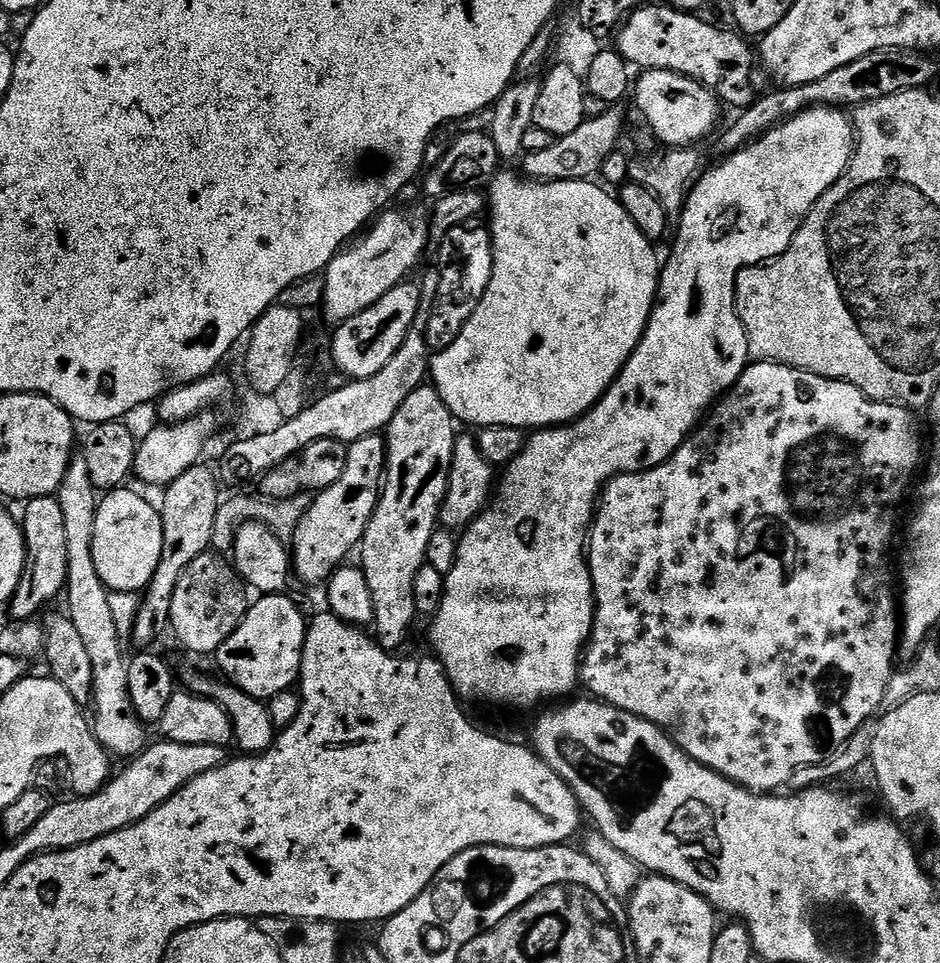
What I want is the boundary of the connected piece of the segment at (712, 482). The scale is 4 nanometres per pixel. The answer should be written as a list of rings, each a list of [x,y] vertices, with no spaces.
[[[749,363],[744,373],[737,378],[736,385],[711,409],[707,417],[708,424],[707,420],[701,423],[670,459],[653,468],[647,468],[645,472],[627,472],[625,476],[615,476],[604,485],[588,534],[588,569],[592,575],[592,585],[596,595],[596,617],[592,627],[592,639],[585,647],[580,665],[583,687],[588,687],[592,691],[589,693],[595,699],[663,728],[668,733],[668,737],[690,758],[752,792],[775,793],[783,789],[780,788],[783,784],[785,787],[791,781],[794,770],[835,756],[857,730],[869,723],[868,719],[875,712],[881,711],[880,703],[892,680],[894,671],[892,663],[896,660],[896,652],[898,653],[898,588],[894,583],[893,569],[892,572],[888,569],[888,555],[892,552],[892,539],[896,536],[896,511],[899,510],[900,503],[903,502],[904,495],[912,484],[912,475],[920,464],[920,432],[916,429],[916,420],[912,416],[915,415],[909,409],[902,408],[899,404],[883,404],[872,400],[866,394],[862,394],[862,390],[841,380],[827,380],[813,372],[791,368],[788,364]]]

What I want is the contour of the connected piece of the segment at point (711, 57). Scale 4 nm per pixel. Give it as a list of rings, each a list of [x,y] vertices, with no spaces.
[[[648,2],[628,15],[614,39],[615,51],[637,69],[670,70],[689,76],[691,80],[699,80],[716,93],[717,100],[725,105],[733,104],[736,110],[749,108],[758,99],[754,48],[739,31],[715,28],[705,24],[699,15],[670,8],[664,2]]]

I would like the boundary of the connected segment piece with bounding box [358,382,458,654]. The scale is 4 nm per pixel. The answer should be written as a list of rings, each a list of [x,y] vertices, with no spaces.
[[[426,382],[402,406],[388,424],[386,443],[388,457],[380,501],[364,531],[358,549],[358,567],[366,574],[370,598],[374,598],[374,639],[381,648],[393,654],[408,640],[412,623],[418,617],[414,582],[426,567],[428,547],[440,524],[442,502],[446,498],[450,466],[458,421],[446,406],[442,394]]]

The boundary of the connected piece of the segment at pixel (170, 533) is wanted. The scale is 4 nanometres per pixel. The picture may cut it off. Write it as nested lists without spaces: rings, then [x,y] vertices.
[[[199,462],[190,467],[182,476],[165,487],[164,508],[161,511],[164,536],[163,554],[154,578],[142,594],[138,614],[130,633],[137,649],[151,649],[154,646],[152,644],[164,632],[169,631],[170,607],[174,590],[182,574],[194,558],[200,557],[203,552],[212,548],[214,518],[218,515],[222,495],[220,496],[220,480],[216,477],[215,470],[206,463]]]

